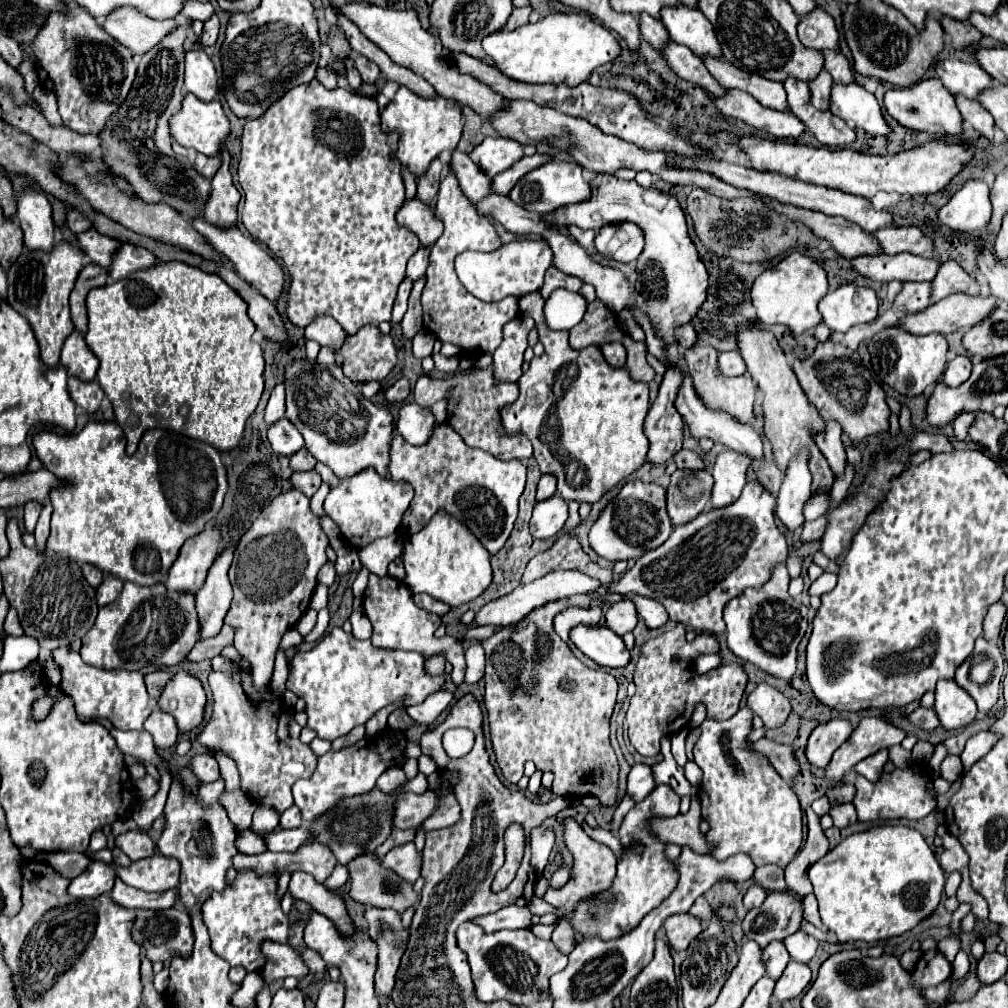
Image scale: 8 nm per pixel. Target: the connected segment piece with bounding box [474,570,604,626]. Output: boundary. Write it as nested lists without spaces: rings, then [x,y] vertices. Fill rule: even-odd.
[[[556,570],[556,572],[550,572],[546,574],[544,578],[538,578],[530,584],[524,584],[520,588],[516,588],[514,592],[502,596],[502,600],[494,600],[490,604],[486,604],[486,608],[482,608],[476,616],[476,624],[502,624],[502,626],[508,626],[512,622],[518,622],[522,620],[526,614],[530,614],[532,610],[552,602],[552,600],[560,600],[560,598],[568,598],[568,596],[574,596],[574,594],[588,594],[588,592],[596,592],[598,588],[602,588],[604,584],[596,578],[590,578],[578,570]]]

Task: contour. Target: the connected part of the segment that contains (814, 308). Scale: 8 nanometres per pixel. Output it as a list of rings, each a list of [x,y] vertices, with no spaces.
[[[794,252],[780,260],[776,266],[764,270],[752,286],[752,300],[758,314],[758,322],[770,324],[784,324],[792,330],[794,336],[800,336],[822,322],[818,312],[820,298],[828,292],[828,278],[824,268],[810,256]]]

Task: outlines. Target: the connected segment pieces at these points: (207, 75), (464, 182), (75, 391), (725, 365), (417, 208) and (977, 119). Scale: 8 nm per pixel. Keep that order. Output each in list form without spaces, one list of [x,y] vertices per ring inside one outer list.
[[[204,50],[186,52],[186,80],[184,88],[200,100],[214,100],[218,94],[218,76],[212,60]]]
[[[456,150],[450,162],[450,168],[456,172],[456,178],[460,182],[462,192],[472,200],[472,202],[480,202],[484,196],[492,194],[492,178],[488,174],[484,174],[472,160],[468,154]]]
[[[70,376],[68,378],[68,388],[70,388],[72,400],[84,412],[96,412],[100,402],[102,402],[102,398],[104,398],[104,390],[100,388],[100,384],[96,380],[84,382],[84,380],[78,380],[78,378]]]
[[[738,350],[720,352],[718,364],[720,364],[720,372],[726,372],[726,376],[740,376],[746,372],[746,364]]]
[[[418,198],[406,200],[402,204],[402,208],[396,214],[398,224],[410,228],[422,242],[422,246],[430,246],[438,240],[438,236],[442,234],[442,222],[440,218],[436,218],[434,208],[430,204],[424,204]]]
[[[956,96],[956,106],[958,106],[964,120],[968,120],[980,134],[984,134],[986,138],[992,140],[994,118],[990,116],[990,112],[978,100],[970,100],[966,96]]]

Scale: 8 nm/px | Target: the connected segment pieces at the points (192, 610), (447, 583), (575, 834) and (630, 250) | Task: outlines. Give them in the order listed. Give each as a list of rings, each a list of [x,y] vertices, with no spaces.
[[[124,582],[120,598],[102,606],[96,624],[82,638],[80,656],[86,664],[98,668],[142,670],[150,664],[174,666],[186,658],[200,640],[200,622],[196,612],[196,596],[190,592],[170,592],[164,582],[150,588]]]
[[[444,510],[434,514],[434,518],[420,532],[404,540],[402,562],[406,564],[408,588],[414,594],[426,592],[432,598],[450,604],[452,608],[474,600],[492,582],[488,550],[466,526]]]
[[[568,818],[568,820],[564,822],[564,840],[566,840],[568,850],[570,850],[572,856],[574,856],[572,878],[568,880],[568,884],[566,884],[562,890],[548,888],[544,900],[546,900],[548,904],[552,904],[554,908],[558,908],[558,912],[560,912],[562,918],[568,918],[568,916],[572,914],[572,908],[576,908],[578,902],[584,902],[586,898],[590,898],[590,896],[594,896],[594,894],[598,894],[598,892],[604,892],[604,890],[608,890],[608,888],[612,886],[612,880],[614,880],[614,876],[616,876],[616,862],[618,862],[618,860],[616,860],[614,852],[612,852],[608,846],[604,846],[604,844],[600,844],[600,842],[594,842],[594,840],[578,826],[578,822],[572,820],[572,818]]]
[[[632,222],[608,224],[598,232],[594,244],[602,256],[628,264],[642,254],[644,232]]]

